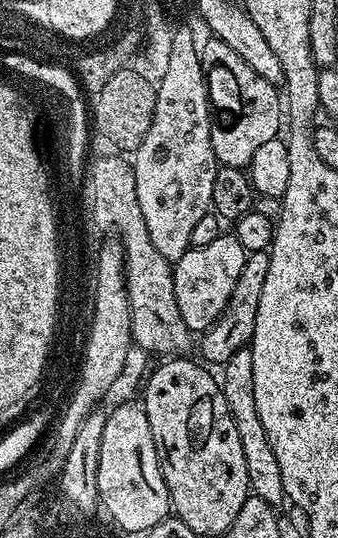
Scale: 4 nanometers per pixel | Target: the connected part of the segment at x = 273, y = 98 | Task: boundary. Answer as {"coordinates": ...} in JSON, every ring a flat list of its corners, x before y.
{"coordinates":[[208,37,199,48,200,64,204,70,204,79,208,83,208,102,212,108,212,128,210,129,210,145,214,145,214,157,221,167,247,168,254,152,266,141,277,138,282,131,282,95,277,84,265,81,230,49,230,45,221,39]]}

